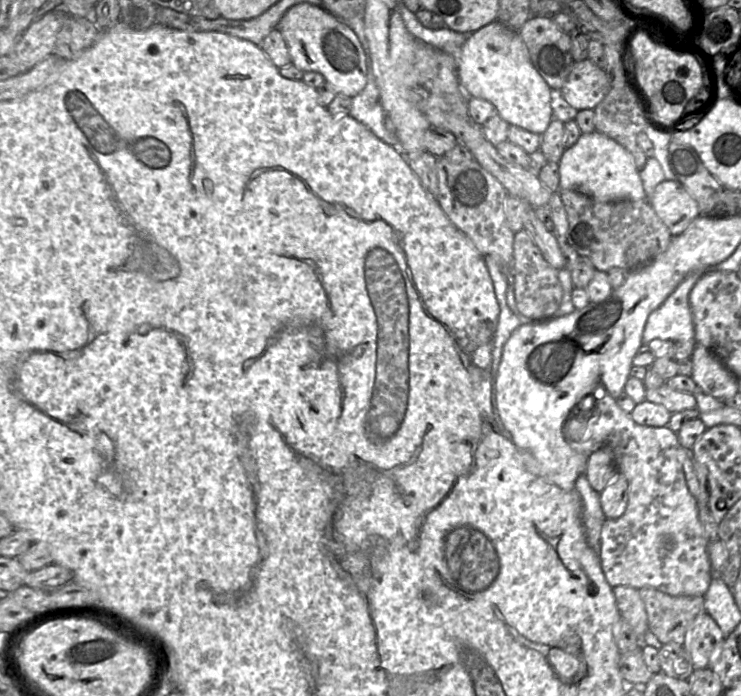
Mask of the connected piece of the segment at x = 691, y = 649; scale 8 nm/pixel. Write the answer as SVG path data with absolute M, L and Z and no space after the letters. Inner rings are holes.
M703 612L688 627L683 647L691 657L694 668L704 669L709 668L724 639L718 624L707 612Z

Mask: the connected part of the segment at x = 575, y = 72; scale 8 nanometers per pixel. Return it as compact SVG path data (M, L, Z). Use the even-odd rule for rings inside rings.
M585 59L574 62L567 79L559 90L562 98L573 108L594 109L611 88L605 70Z

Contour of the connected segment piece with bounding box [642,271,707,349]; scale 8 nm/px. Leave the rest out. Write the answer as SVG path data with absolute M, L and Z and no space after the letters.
M696 271L688 275L663 304L649 315L643 331L643 344L660 339L691 343L695 349L697 343L689 294L697 280L705 272L707 271Z

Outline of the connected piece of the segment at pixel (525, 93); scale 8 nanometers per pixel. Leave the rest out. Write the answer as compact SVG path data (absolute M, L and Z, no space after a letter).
M495 21L470 34L454 56L460 85L469 97L490 101L508 124L543 134L552 117L552 89L531 63L518 30Z

